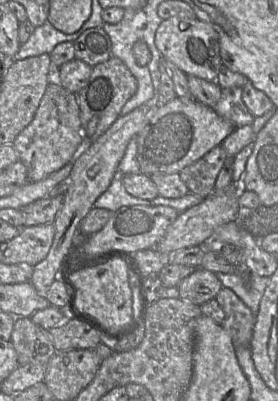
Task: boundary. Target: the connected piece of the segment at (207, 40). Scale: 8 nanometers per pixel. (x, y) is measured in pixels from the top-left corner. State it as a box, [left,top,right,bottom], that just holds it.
[155,16,221,82]

